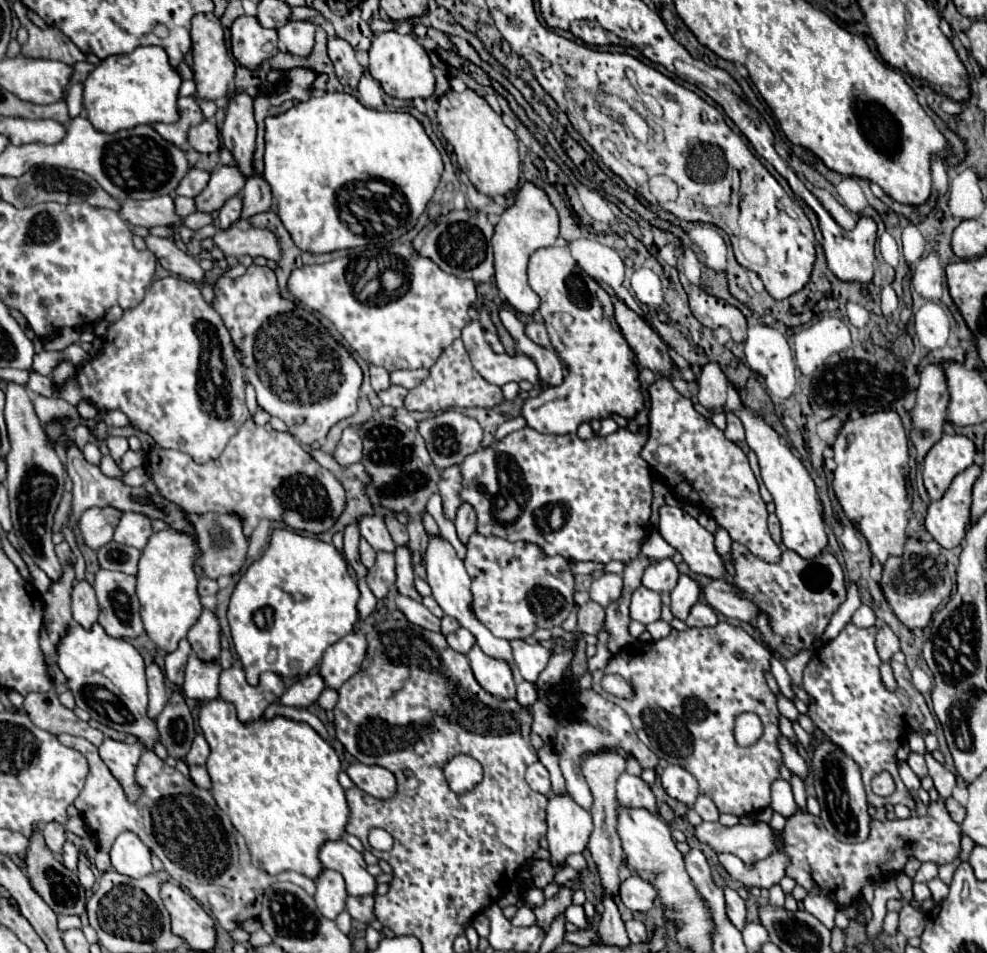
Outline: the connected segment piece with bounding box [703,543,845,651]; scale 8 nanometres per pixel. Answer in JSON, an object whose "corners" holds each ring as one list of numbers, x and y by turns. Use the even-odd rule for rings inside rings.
{"corners":[[733,543,735,575,731,579,717,579,703,587,705,601,719,613,745,623,755,623,763,613,769,619,773,633,781,635,783,641,795,651,811,649,817,639,825,633,831,616,845,601,843,569,831,553,823,553,819,559,799,559,793,551,783,551,779,563,765,563,751,555,747,547]]}

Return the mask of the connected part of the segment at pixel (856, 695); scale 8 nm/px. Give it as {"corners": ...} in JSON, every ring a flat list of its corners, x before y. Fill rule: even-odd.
{"corners":[[849,623,833,641,827,641,811,659,813,661,803,673,803,689,813,697,813,703,809,703,809,717,813,723,859,763,867,801,871,805,881,807,887,803,903,803,913,811,915,803,907,795,907,789,897,773,895,753,911,731,935,731,935,721,923,695,913,687,911,673,907,679,907,665,891,661,897,687,895,691,889,691,881,681,883,661,875,651,875,627,861,629,853,623],[883,771,889,771,895,781,895,793,889,797,875,795,871,789,873,777]]}

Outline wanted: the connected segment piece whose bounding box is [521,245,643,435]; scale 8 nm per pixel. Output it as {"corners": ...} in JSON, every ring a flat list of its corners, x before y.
{"corners":[[553,245,537,249,529,261,529,285,541,297,539,311,549,331,549,339,565,365,569,365,569,375,559,387,549,387,539,393,539,397,529,397,523,403,521,417,527,421,527,427,545,435,565,435,575,433,579,423,601,419,611,413,619,413,627,419,635,417,635,413,643,409,643,397,639,393,639,381,635,371,635,355,623,339,617,321,613,319,611,297,583,269,577,269,577,261,573,259,569,247]]}

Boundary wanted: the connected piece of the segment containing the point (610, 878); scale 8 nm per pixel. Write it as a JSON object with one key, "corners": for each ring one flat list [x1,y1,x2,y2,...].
{"corners":[[605,749,599,753,591,753,583,759,583,777,587,779,587,785,593,793,593,807,591,807,591,817,593,817,593,833,589,839,589,851,599,867,601,873,601,885,603,891,611,897,615,897,619,893,619,865,623,861,623,849,621,849,621,841,615,829,615,811,617,811,617,797,615,797,615,783,619,779,619,775,625,771,625,757,619,755,617,751]]}

